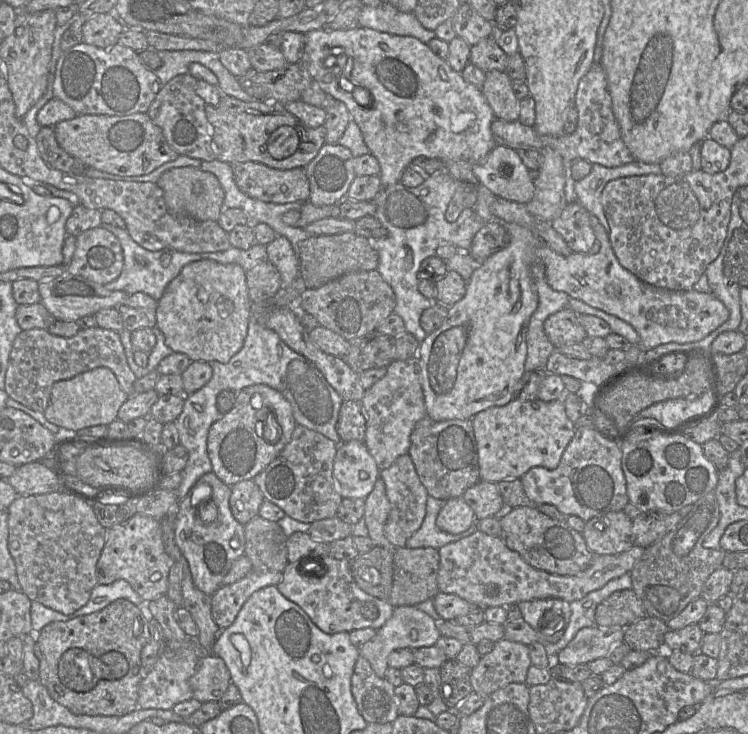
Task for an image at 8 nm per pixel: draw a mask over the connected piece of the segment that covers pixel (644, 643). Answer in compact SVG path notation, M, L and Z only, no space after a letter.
M646 616L624 629L624 642L631 650L661 651L666 649L667 623L656 617Z

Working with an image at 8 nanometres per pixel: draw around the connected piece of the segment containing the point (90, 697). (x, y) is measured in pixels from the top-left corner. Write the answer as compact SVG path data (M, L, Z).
M120 598L98 612L75 617L66 621L54 621L46 625L40 632L33 634L34 651L39 660L39 681L46 687L51 697L76 715L89 716L122 716L138 708L138 690L142 679L141 651L149 640L149 622L143 615L143 608L128 599Z

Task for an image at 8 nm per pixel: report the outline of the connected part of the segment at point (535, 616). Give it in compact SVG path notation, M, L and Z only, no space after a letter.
M556 598L523 601L517 604L523 619L535 629L544 646L557 643L571 617L570 603Z

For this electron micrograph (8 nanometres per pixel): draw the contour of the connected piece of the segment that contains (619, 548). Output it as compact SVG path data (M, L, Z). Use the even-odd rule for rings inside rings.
M623 510L591 518L582 535L594 555L619 554L635 545L632 519Z

